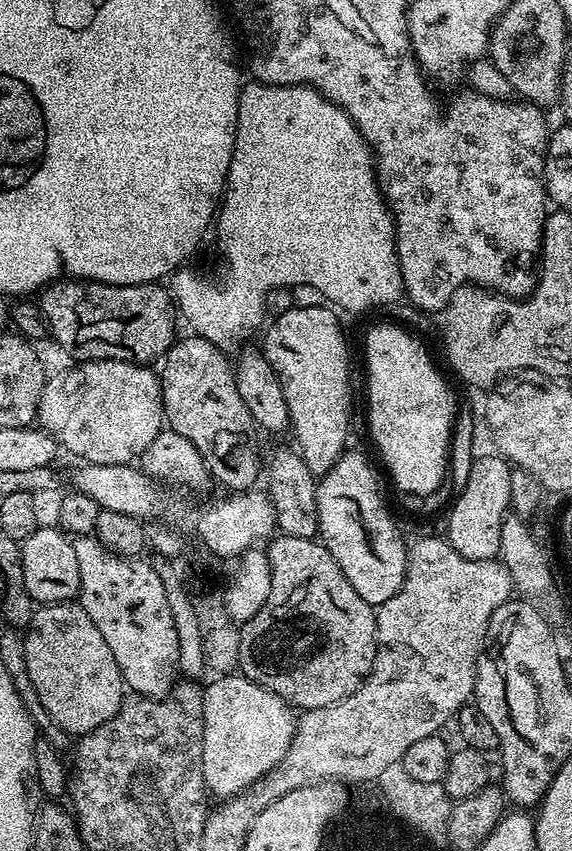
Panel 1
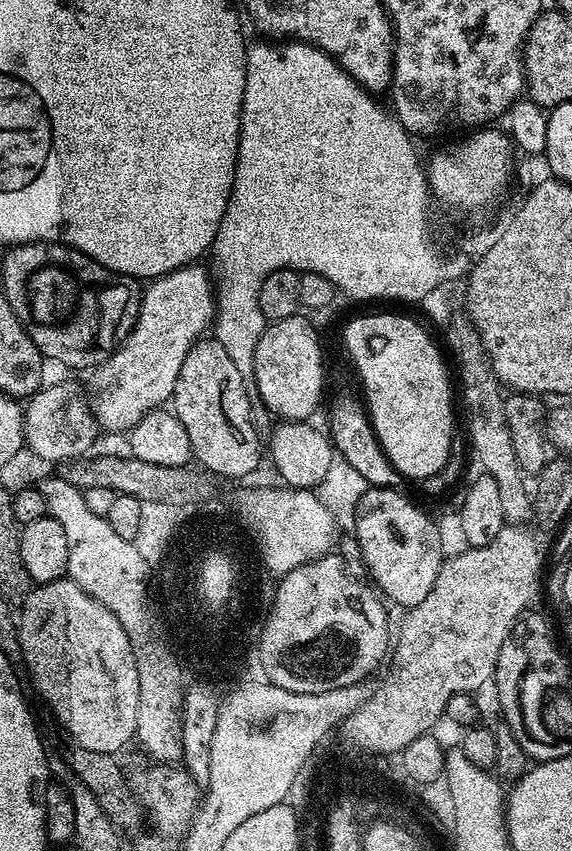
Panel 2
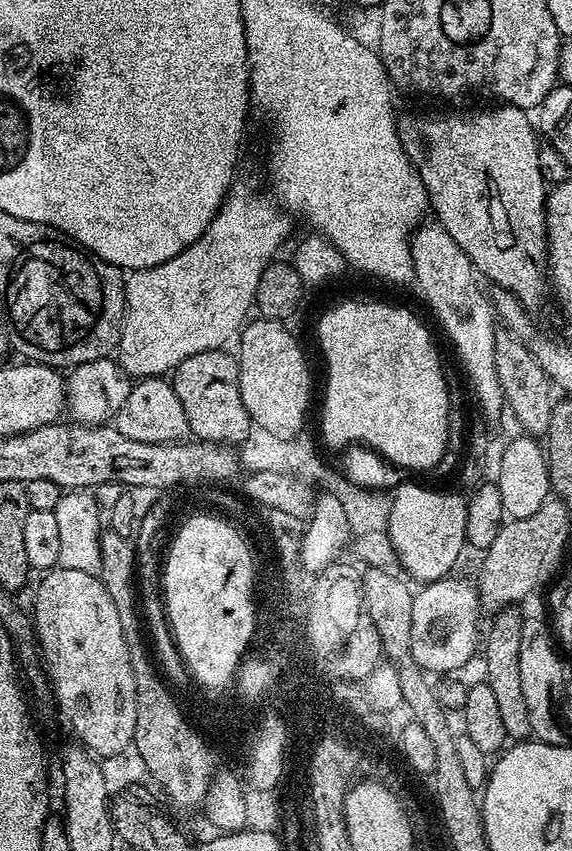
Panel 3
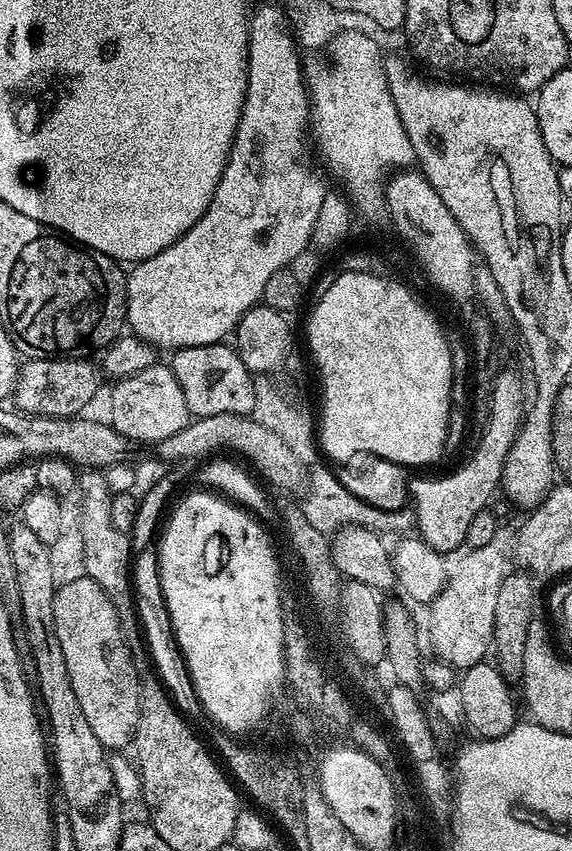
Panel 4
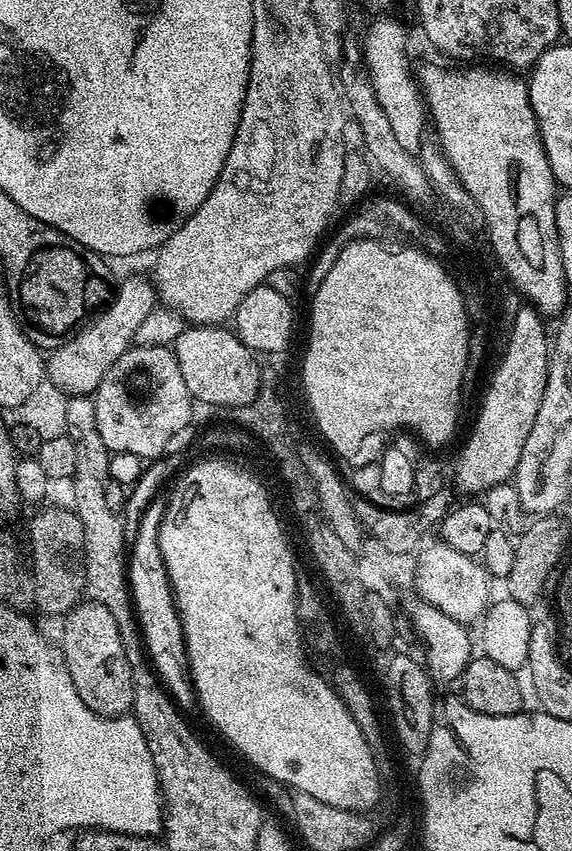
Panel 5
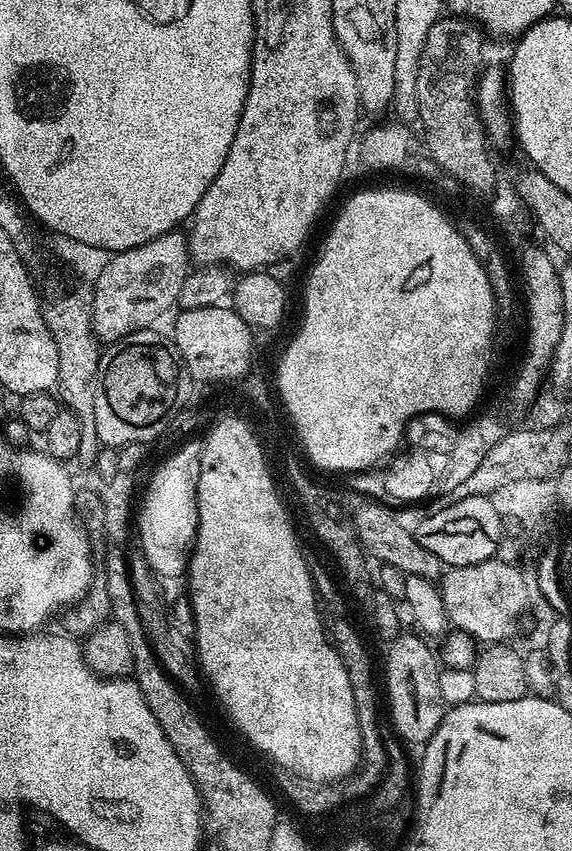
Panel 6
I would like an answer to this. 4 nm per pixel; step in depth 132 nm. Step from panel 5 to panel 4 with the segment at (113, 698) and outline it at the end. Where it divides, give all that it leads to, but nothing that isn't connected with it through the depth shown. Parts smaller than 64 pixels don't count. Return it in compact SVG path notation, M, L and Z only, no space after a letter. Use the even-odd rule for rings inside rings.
M80 574L77 580L68 580L59 585L54 598L54 626L58 642L62 642L62 654L66 654L66 670L70 670L70 686L78 694L78 703L82 705L82 714L94 730L94 738L105 749L124 748L133 743L140 717L140 683L134 670L132 655L120 629L120 619L114 610L114 602L106 598L102 586L90 577Z

